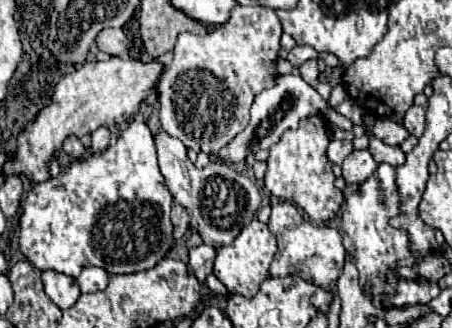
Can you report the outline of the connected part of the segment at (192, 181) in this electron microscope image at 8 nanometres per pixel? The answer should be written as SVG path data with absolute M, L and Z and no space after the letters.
M167 132L155 134L157 158L161 174L165 176L165 184L171 190L173 198L185 206L191 214L191 226L201 234L205 242L219 248L231 244L233 238L255 218L255 212L261 204L261 196L257 186L243 174L239 174L229 162L211 162L209 168L195 168L195 164L187 158L185 146L179 138L169 136Z

